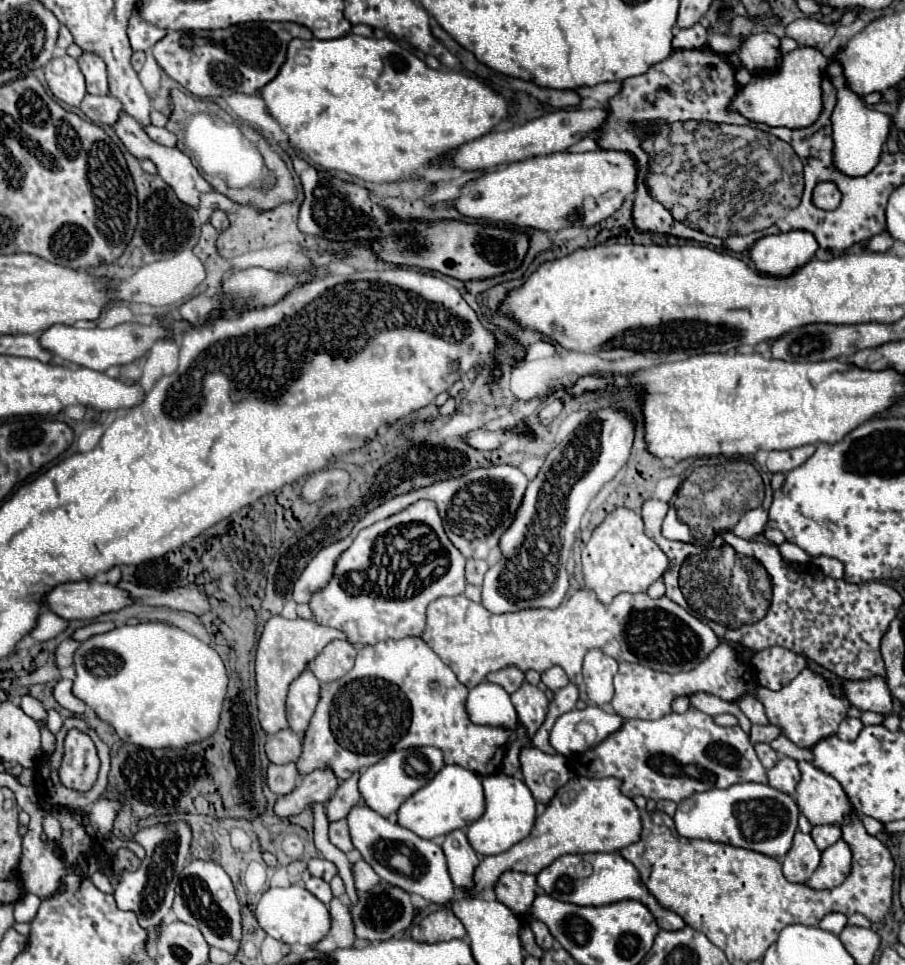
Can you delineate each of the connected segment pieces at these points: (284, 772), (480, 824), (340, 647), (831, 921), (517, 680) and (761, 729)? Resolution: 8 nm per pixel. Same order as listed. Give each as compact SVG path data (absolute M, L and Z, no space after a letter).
M292 762L290 764L282 764L282 766L276 766L276 764L268 766L266 782L268 782L268 788L278 796L290 794L296 788L298 780L300 780L298 778L298 768Z
M500 772L500 774L484 776L482 782L484 782L484 796L486 796L486 812L482 814L480 820L468 826L466 836L478 854L482 856L502 854L530 834L536 818L536 800L530 788L514 776L506 776Z
M334 640L324 646L324 650L314 658L310 670L320 682L332 682L348 674L354 666L356 648L346 640Z
M828 914L828 916L824 916L820 920L820 928L828 930L828 932L832 932L836 936L844 930L844 926L846 926L846 916L844 914Z
M506 666L506 668L498 670L498 672L488 674L486 680L490 680L490 682L502 686L508 694L512 694L512 692L516 692L516 690L520 688L520 684L524 682L524 672L518 670L516 666Z
M768 724L768 726L752 726L752 728L750 728L750 742L752 742L752 744L770 742L770 740L774 740L778 734L782 734L780 728L778 728L778 726L772 726L772 724Z

